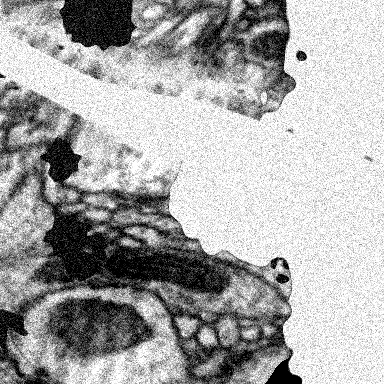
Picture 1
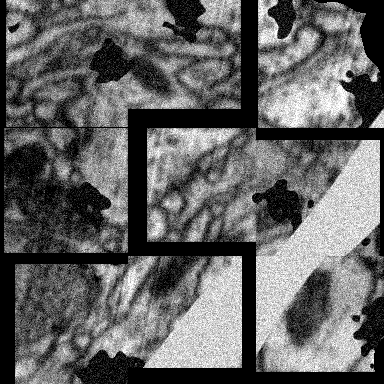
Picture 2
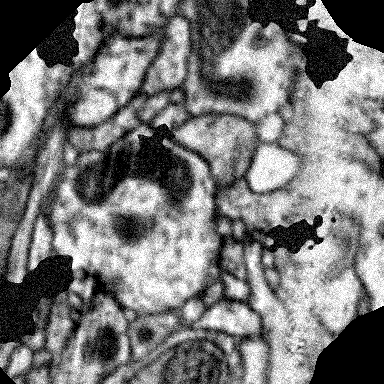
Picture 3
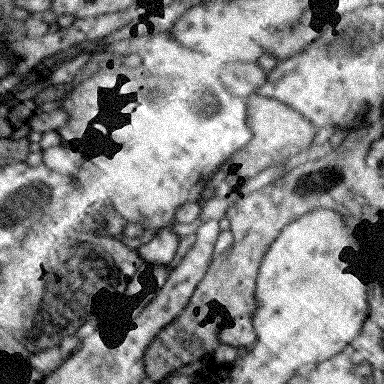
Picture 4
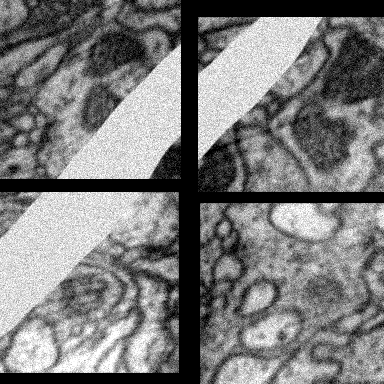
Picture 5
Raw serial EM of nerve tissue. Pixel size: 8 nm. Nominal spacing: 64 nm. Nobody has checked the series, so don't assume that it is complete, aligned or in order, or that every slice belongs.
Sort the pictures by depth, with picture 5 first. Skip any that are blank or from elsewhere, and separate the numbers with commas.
5, 3, 4, 2, 1

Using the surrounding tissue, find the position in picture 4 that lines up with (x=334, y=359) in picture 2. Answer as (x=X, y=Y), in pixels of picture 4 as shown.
(x=339, y=323)

